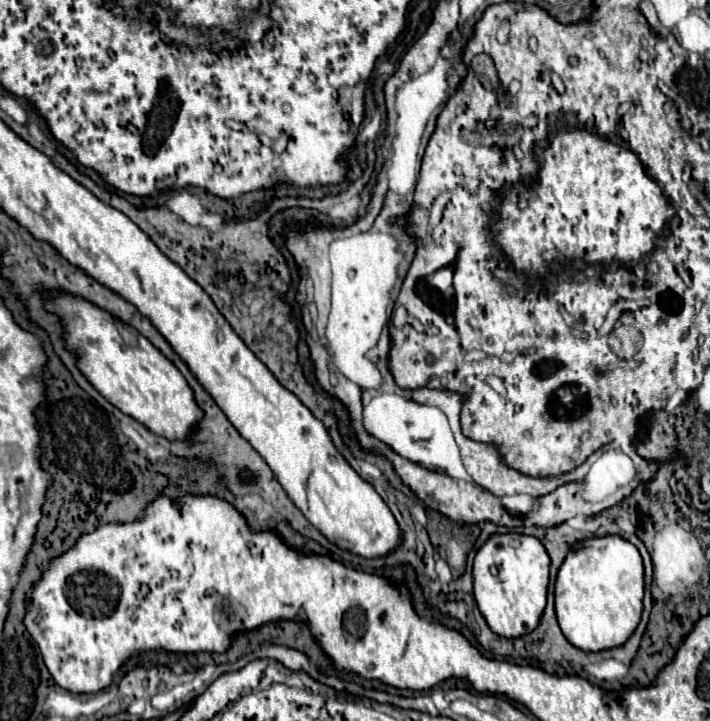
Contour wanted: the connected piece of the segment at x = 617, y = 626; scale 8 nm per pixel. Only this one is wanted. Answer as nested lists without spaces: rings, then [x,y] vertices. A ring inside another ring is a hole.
[[[603,536],[603,538],[589,538],[575,544],[575,552],[569,552],[565,564],[559,568],[557,584],[555,584],[555,612],[559,626],[565,638],[583,652],[601,652],[609,648],[623,646],[635,632],[641,622],[643,612],[643,562],[639,550],[619,538],[619,536]]]

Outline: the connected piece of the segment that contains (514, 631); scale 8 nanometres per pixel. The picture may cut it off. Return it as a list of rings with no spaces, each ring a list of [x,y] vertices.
[[[495,534],[477,552],[473,584],[479,612],[489,628],[501,638],[519,638],[539,626],[547,606],[551,560],[541,542],[525,534]]]

